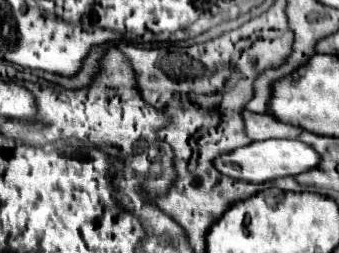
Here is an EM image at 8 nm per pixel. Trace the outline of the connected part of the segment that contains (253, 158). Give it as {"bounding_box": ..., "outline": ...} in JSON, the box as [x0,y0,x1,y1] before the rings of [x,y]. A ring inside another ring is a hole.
{"bounding_box":[213,139,319,183],"outline":[[[265,139],[265,141],[253,141],[245,147],[239,147],[231,153],[223,153],[213,159],[213,165],[219,173],[237,179],[237,181],[247,181],[247,183],[265,183],[271,179],[287,177],[287,175],[297,175],[303,173],[319,163],[317,153],[301,143],[301,141],[289,141],[289,139]]]}

